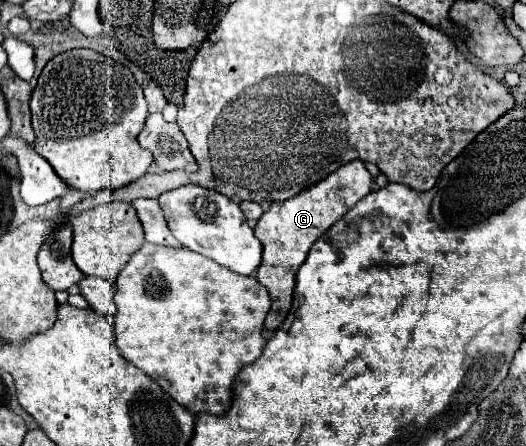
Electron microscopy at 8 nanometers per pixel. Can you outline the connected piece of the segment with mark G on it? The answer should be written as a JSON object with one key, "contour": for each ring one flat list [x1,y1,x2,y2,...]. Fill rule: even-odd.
{"contour":[[356,160,344,164,336,172,332,172,322,182,314,184,312,188,288,198,286,202,272,202,270,210,262,214,260,222,254,228,256,238,262,242,262,264,256,270,256,280,270,292,272,308,264,320,266,330,276,330,292,304,292,290,294,290,294,276,312,244,328,232,328,228,338,222,360,198,364,198,372,190,372,176,366,166]]}

